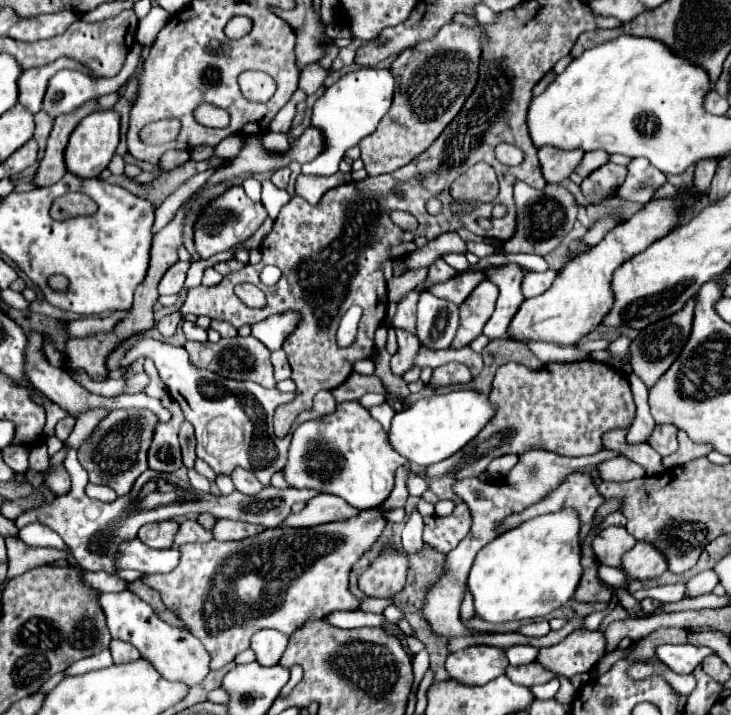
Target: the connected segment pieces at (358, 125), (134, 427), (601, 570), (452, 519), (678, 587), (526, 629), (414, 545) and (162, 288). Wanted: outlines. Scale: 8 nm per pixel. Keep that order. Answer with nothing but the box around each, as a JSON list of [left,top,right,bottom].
[[302,67,394,175],[78,409,160,497],[598,563,625,586],[424,503,472,553],[633,583,686,601],[520,621,548,635],[402,509,422,553],[158,261,190,295]]

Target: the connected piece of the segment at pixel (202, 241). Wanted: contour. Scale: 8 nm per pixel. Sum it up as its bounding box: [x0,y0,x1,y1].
[194,187,268,259]

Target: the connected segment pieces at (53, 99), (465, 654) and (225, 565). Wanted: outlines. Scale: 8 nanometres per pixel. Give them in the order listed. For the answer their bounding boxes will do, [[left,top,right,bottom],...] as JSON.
[[42,44,144,119],[446,645,506,685],[140,467,410,669]]

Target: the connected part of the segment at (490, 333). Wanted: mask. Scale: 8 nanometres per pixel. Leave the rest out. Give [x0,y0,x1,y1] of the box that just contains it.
[484,265,524,339]

